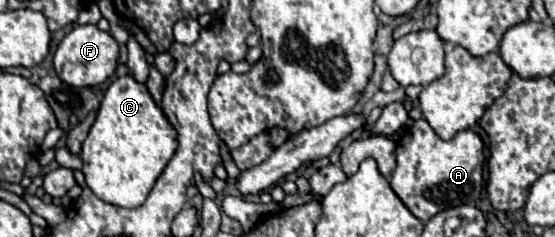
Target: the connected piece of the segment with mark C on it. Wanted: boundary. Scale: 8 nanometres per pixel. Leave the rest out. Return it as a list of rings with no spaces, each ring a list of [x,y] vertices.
[[[122,76],[106,90],[96,122],[82,144],[82,174],[100,200],[120,208],[138,208],[174,156],[176,146],[176,130],[154,104],[148,88],[132,76]]]

